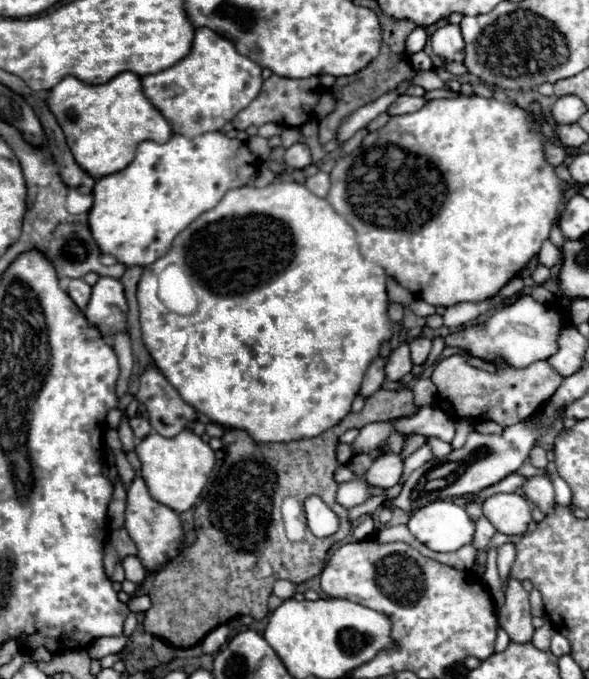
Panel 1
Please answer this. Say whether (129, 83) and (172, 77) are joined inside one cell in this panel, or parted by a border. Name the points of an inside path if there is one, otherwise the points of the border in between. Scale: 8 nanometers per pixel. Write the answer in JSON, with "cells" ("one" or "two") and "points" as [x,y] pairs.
{"cells":"two","points":[[141,77],[145,96],[149,98],[153,106],[167,119],[174,134]]}

